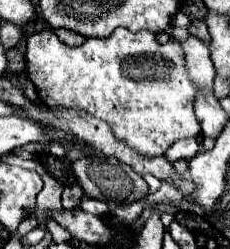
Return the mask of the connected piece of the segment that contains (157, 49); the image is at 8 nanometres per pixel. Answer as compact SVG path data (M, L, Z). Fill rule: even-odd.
M123 27L115 29L113 35L105 39L87 39L81 47L69 47L59 41L53 29L43 29L27 39L27 75L35 83L39 99L49 105L77 107L99 119L103 119L115 133L115 137L123 139L129 147L143 155L163 155L177 139L197 137L201 127L193 113L193 101L197 89L187 77L183 65L181 45L173 39L169 43L157 43L155 33L139 31L131 33Z

